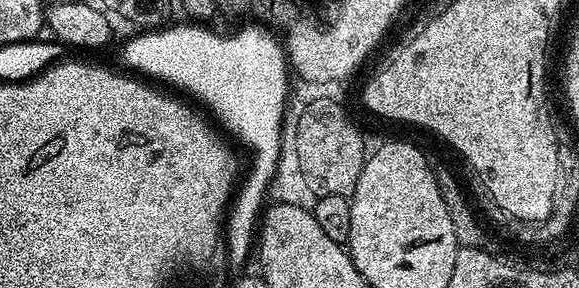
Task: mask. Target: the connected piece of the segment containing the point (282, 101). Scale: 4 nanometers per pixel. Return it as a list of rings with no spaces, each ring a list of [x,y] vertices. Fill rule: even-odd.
[[[172,22],[167,26],[137,31],[135,33],[137,36],[130,37],[121,46],[120,60],[128,67],[125,69],[149,81],[159,82],[161,85],[173,84],[174,87],[181,88],[181,90],[176,89],[181,93],[189,92],[189,94],[184,94],[191,97],[193,101],[201,100],[205,104],[203,107],[210,113],[211,119],[237,145],[240,143],[242,147],[252,151],[252,165],[249,168],[247,165],[242,176],[242,183],[235,189],[222,229],[222,240],[226,248],[228,244],[229,262],[244,264],[248,260],[248,255],[250,257],[253,255],[254,245],[258,239],[260,217],[266,207],[266,193],[269,191],[269,184],[279,162],[280,126],[290,93],[290,83],[288,84],[290,65],[286,59],[286,49],[283,43],[279,39],[275,40],[264,28],[240,28],[237,32],[230,33],[229,36],[219,36],[218,33],[211,32],[208,26],[201,26],[196,22],[184,23],[188,24]]]

